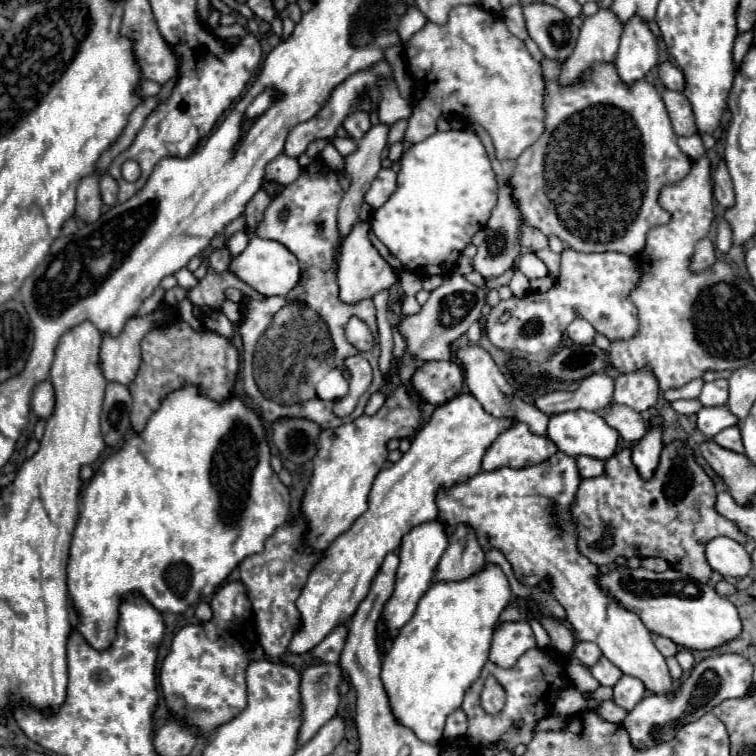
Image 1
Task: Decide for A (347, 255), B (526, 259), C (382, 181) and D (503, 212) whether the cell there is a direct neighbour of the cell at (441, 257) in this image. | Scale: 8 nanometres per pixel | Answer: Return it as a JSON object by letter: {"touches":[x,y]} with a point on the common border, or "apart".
{"A":{"touches":[370,223]},"B":"apart","C":{"touches":[390,195]},"D":{"touches":[492,208]}}

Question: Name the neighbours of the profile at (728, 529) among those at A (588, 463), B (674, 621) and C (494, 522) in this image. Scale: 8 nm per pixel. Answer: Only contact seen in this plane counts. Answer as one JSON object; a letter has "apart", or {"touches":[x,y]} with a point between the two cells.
{"A":{"touches":[597,475]},"B":{"touches":[689,576]},"C":{"touches":[578,530]}}

